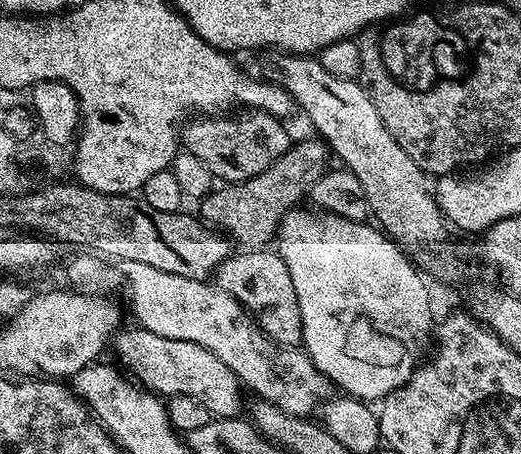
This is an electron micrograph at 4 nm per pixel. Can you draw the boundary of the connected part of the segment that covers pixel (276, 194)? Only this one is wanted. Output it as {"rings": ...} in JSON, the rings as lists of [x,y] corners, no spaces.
{"rings":[[[319,138],[293,143],[292,147],[286,150],[286,154],[282,154],[278,162],[262,170],[262,174],[243,180],[241,184],[228,184],[209,192],[199,201],[199,219],[205,225],[227,234],[245,249],[263,249],[271,245],[268,244],[271,240],[273,243],[277,239],[284,215],[293,211],[299,205],[296,203],[307,197],[314,182],[318,182],[318,178],[322,178],[322,174],[329,171],[328,160],[330,161],[330,149]]]}

